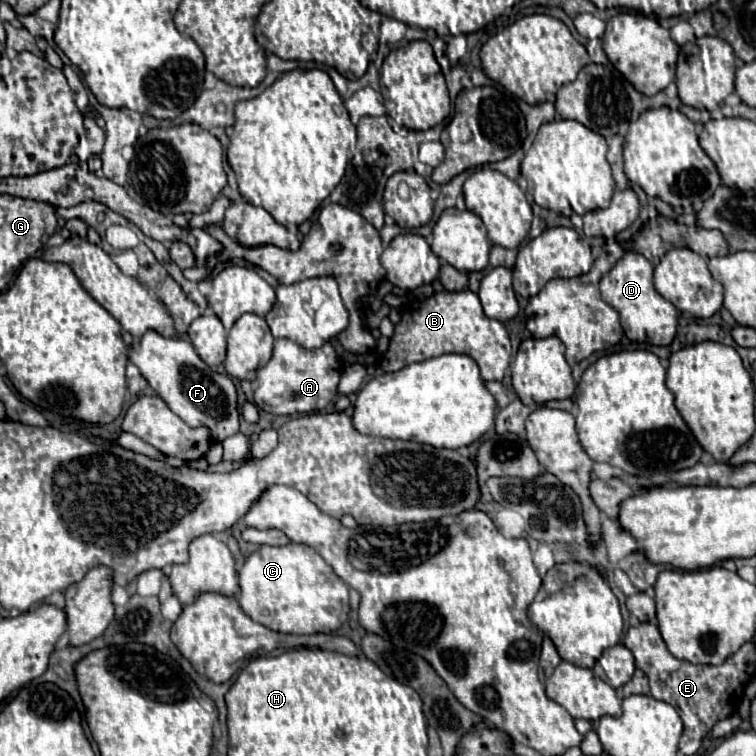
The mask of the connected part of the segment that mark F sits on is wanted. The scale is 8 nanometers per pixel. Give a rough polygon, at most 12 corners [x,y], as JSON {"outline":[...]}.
{"outline":[[191,343],[129,347],[155,393],[215,441],[239,431],[237,389]]}

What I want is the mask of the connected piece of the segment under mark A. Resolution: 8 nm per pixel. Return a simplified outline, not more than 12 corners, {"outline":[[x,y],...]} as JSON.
{"outline":[[277,339],[257,371],[255,405],[275,415],[321,411],[337,395],[331,343]]}

